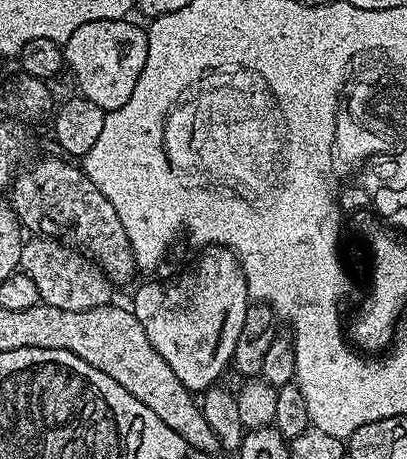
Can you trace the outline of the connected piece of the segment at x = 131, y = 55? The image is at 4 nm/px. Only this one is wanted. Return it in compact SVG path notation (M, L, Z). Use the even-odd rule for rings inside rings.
M124 19L95 20L82 24L62 45L63 61L75 74L78 93L93 104L111 113L133 96L138 77L148 59L148 42L144 33L131 34Z

